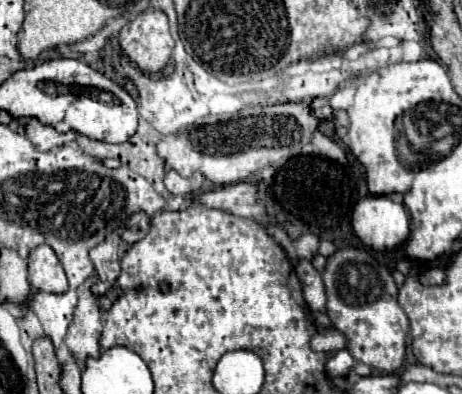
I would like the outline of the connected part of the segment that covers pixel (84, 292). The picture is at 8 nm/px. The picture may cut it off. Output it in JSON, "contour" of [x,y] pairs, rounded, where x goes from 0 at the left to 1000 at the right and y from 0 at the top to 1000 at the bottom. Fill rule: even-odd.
{"contour":[[[195,701],[173,731],[169,731],[169,772],[160,787],[160,812],[147,827],[147,843],[139,853],[139,873],[165,909],[169,929],[182,939],[186,909],[216,909],[216,878],[212,858],[221,843],[216,822],[216,777],[195,736],[195,726],[208,716],[208,701]]]}

